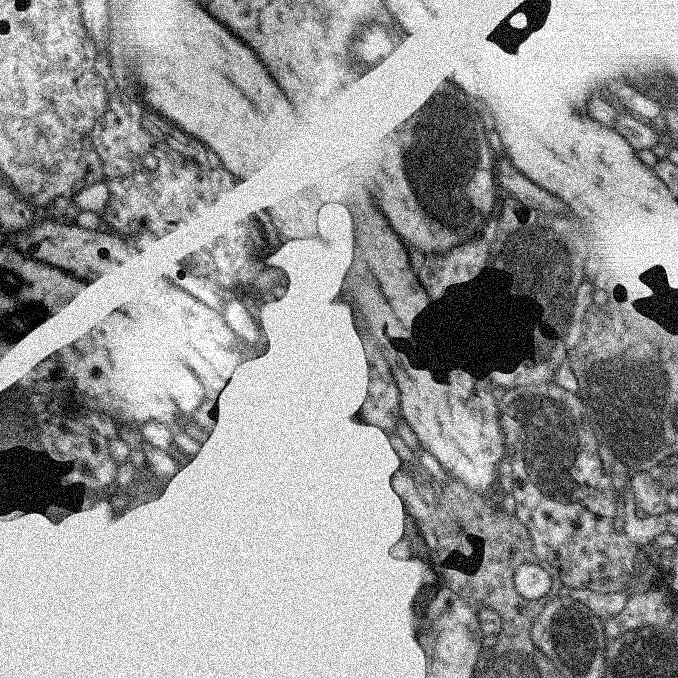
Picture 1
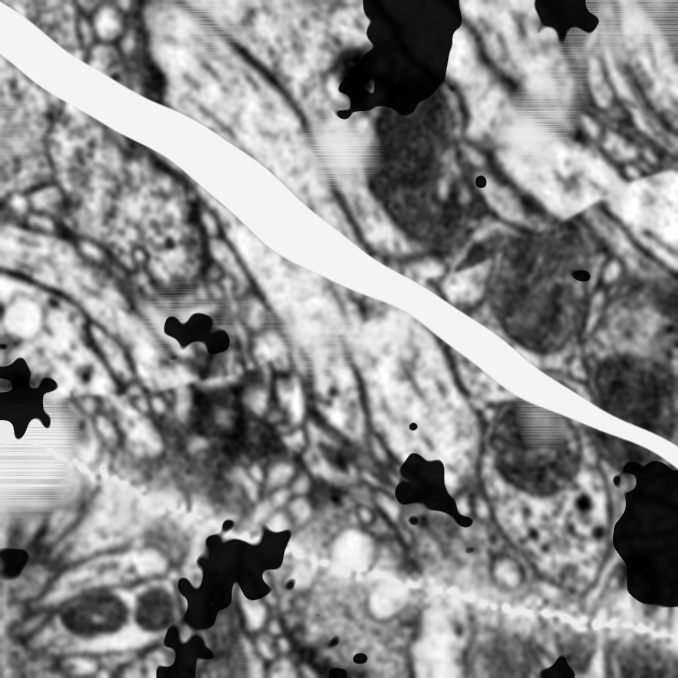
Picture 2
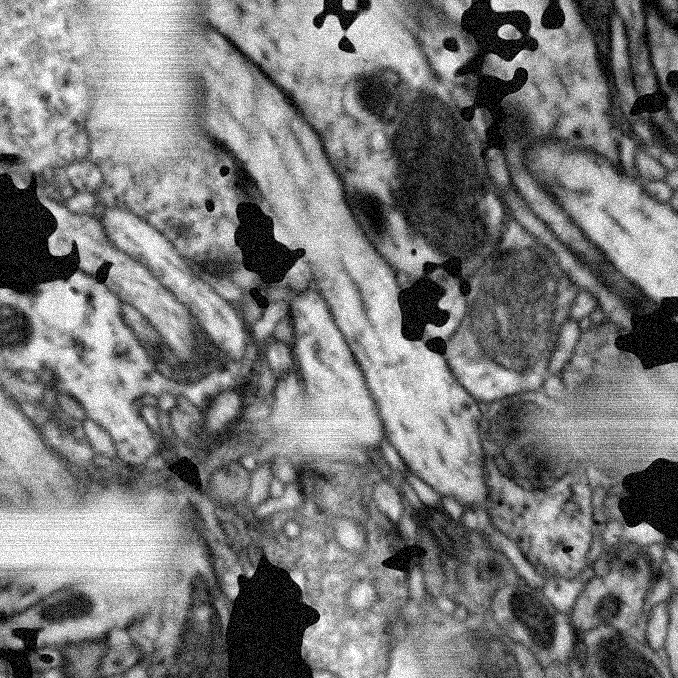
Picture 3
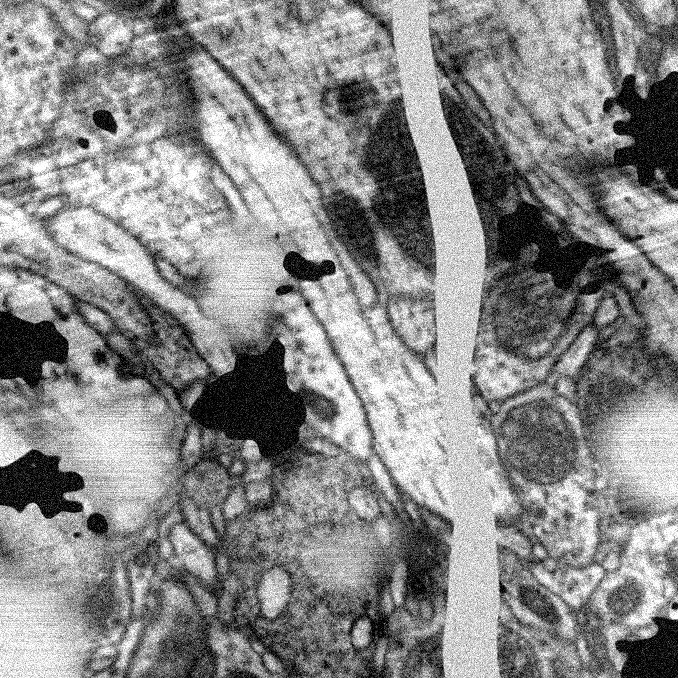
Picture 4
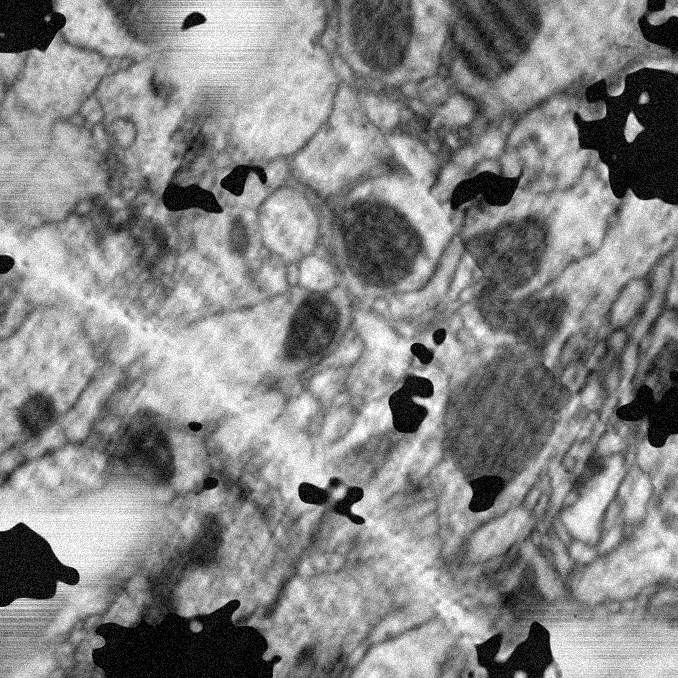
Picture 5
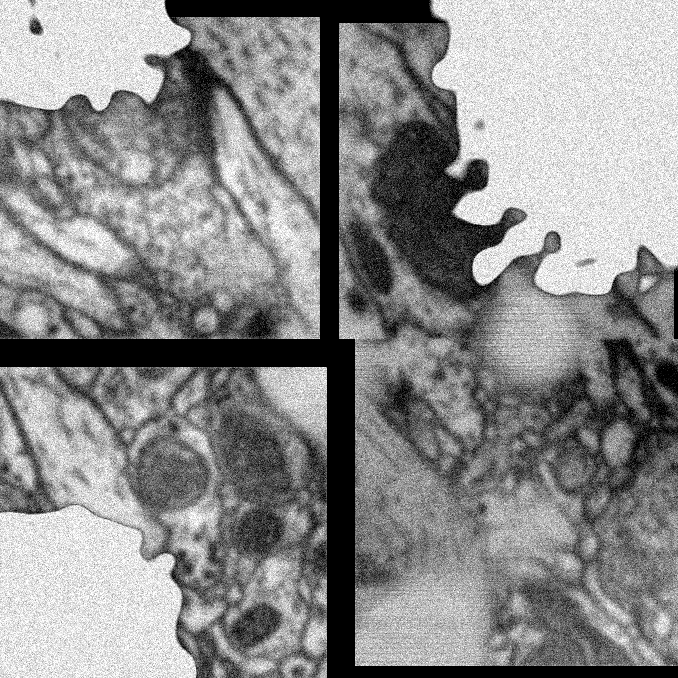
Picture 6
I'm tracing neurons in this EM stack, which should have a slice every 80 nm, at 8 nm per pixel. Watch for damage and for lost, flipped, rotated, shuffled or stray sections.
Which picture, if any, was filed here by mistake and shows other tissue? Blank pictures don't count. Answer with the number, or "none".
5

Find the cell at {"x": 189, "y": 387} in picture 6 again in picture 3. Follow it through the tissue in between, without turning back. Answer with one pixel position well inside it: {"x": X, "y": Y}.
{"x": 569, "y": 340}

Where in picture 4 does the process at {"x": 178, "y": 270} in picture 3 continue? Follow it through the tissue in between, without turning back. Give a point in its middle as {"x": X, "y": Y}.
{"x": 86, "y": 233}

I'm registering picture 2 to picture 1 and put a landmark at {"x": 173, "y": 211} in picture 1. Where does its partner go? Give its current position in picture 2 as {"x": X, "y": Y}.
{"x": 127, "y": 220}

